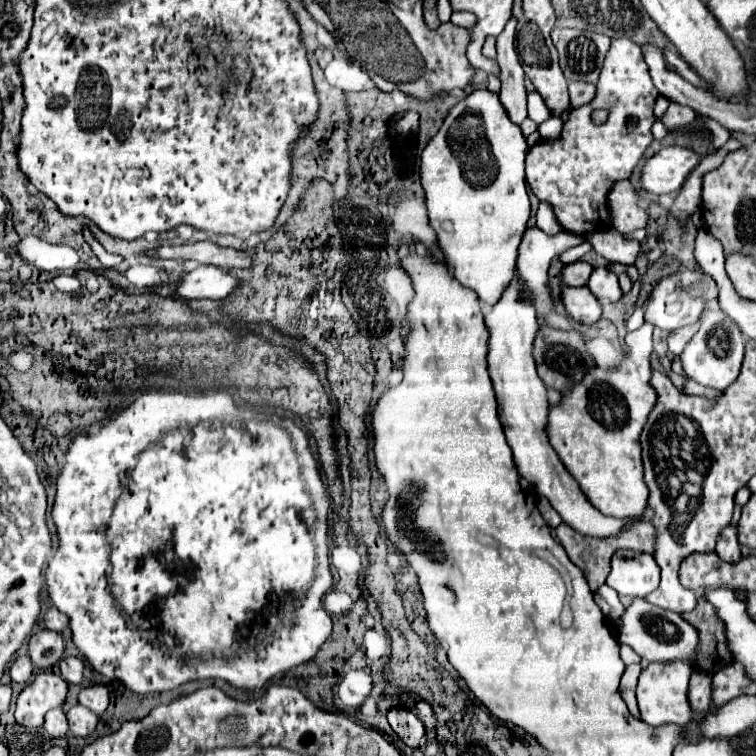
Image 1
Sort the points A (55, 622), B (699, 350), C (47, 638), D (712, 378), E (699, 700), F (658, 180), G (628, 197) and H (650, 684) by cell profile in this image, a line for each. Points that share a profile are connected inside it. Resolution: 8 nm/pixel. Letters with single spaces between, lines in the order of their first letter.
A
B D
C
E
F
G
H

